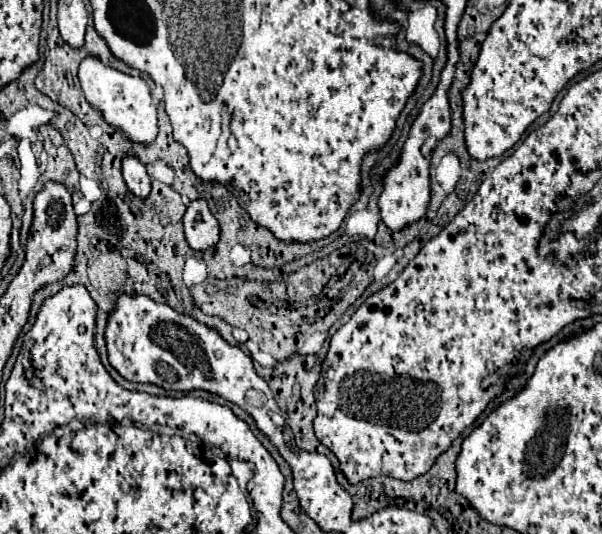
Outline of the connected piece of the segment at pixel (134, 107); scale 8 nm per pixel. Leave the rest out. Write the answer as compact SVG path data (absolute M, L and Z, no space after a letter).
M88 55L78 67L78 79L86 99L92 103L92 107L102 111L104 119L110 125L122 129L132 141L138 143L152 143L156 139L156 107L152 103L150 89L142 77L126 75L118 69L104 65L96 55Z

